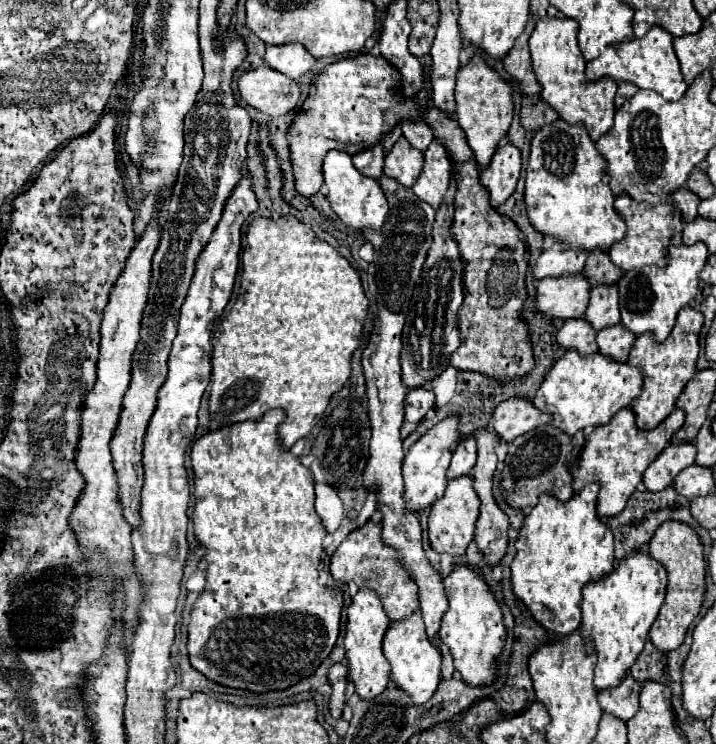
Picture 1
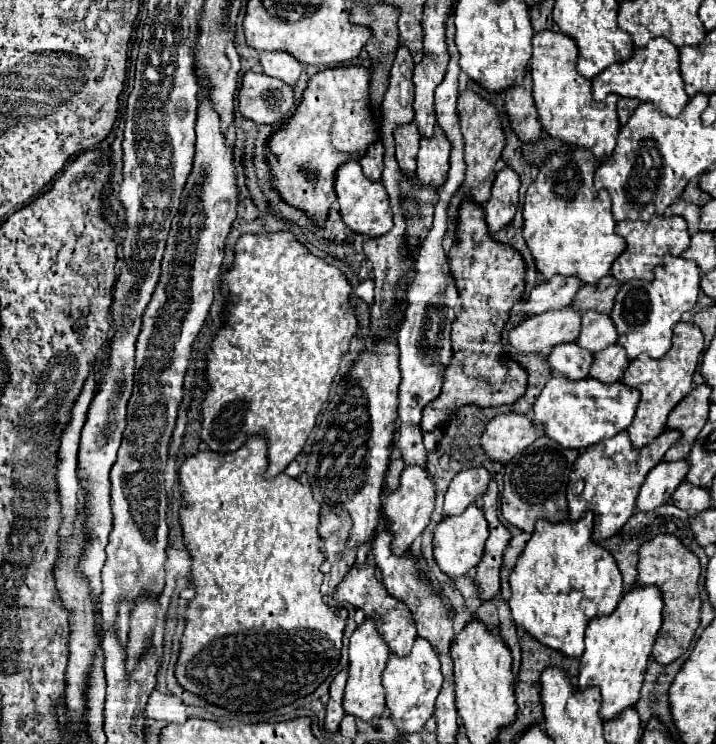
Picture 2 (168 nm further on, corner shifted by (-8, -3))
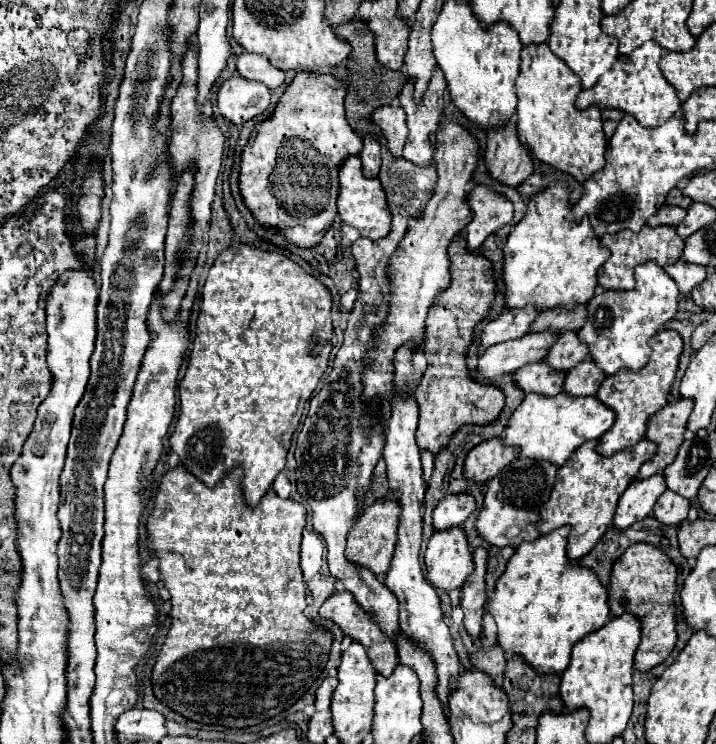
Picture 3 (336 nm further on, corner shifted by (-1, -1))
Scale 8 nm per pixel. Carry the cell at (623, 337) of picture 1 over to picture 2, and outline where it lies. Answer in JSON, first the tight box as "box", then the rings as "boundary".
{"box":[589,344,629,382],"boundary":[[[611,344],[603,352],[595,354],[589,376],[595,376],[597,380],[603,380],[603,382],[617,382],[623,378],[627,364],[629,364],[629,358],[627,358],[627,352],[623,350],[623,346]]]}

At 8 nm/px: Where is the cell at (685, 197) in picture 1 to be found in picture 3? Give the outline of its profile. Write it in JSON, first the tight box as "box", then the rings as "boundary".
{"box":[656,206,686,226],"boundary":[[[662,206],[662,208],[656,212],[656,218],[660,220],[660,224],[666,224],[666,226],[678,226],[678,224],[684,220],[684,214],[686,214],[684,208]]]}

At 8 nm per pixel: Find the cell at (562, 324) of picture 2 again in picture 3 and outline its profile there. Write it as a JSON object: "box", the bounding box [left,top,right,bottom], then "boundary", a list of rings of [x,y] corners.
{"box":[478,334,558,382],"boundary":[[[526,334],[516,342],[504,342],[492,346],[478,358],[478,376],[480,382],[490,382],[502,374],[514,374],[518,368],[540,362],[548,354],[548,346],[558,338],[558,334]]]}

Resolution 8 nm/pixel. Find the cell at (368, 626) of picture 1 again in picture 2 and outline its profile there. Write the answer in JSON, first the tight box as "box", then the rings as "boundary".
{"box":[345,618,389,722],"boundary":[[[365,618],[363,624],[357,626],[349,642],[349,678],[345,686],[345,712],[347,714],[353,714],[369,722],[373,718],[379,718],[385,712],[385,692],[381,684],[381,674],[387,664],[387,656],[389,656],[389,646],[379,634],[375,620]]]}

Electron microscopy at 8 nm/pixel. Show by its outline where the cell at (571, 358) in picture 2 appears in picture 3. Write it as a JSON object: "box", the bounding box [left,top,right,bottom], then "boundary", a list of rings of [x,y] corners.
{"box":[514,362,564,396],"boundary":[[[538,362],[532,366],[524,366],[524,370],[518,370],[514,374],[514,382],[524,394],[534,392],[542,396],[556,396],[562,392],[564,374],[552,374],[552,370],[544,366],[544,362]]]}

